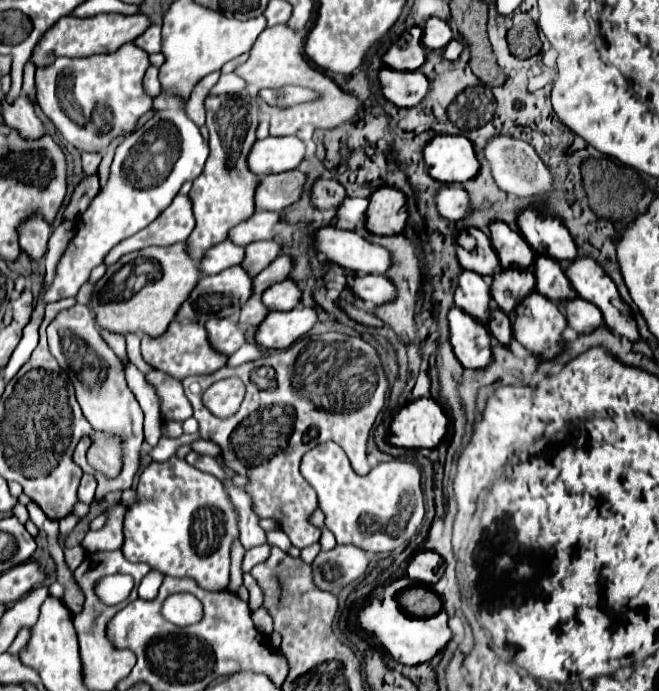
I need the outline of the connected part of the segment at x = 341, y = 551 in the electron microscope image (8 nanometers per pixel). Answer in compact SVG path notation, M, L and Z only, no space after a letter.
M335 545L331 551L321 551L313 563L313 583L337 595L339 589L367 573L369 557L355 545Z

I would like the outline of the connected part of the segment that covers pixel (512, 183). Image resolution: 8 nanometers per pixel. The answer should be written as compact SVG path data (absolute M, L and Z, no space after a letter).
M495 135L487 141L487 145L483 149L483 157L491 165L491 175L493 175L495 183L505 193L519 195L527 201L543 201L539 195L553 189L553 175L549 173L545 163L539 159L535 149L521 139L515 139L509 135Z

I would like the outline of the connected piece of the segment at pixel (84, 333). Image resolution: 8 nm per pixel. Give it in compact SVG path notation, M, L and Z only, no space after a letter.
M73 305L71 309L61 311L47 327L47 337L49 337L49 351L53 353L53 357L57 359L57 363L61 365L63 371L67 371L73 387L75 387L75 395L77 401L83 409L83 415L87 417L87 421L91 423L93 429L99 429L103 433L109 435L117 435L123 443L123 469L121 473L115 477L115 481L109 481L107 477L95 473L91 469L91 465L87 463L85 453L91 447L91 439L85 437L77 443L77 449L73 453L75 463L85 471L95 475L97 479L97 495L95 499L99 501L103 495L107 495L109 491L123 491L123 489L131 489L133 477L139 469L139 449L143 443L143 411L135 399L135 395L131 393L131 389L127 387L125 381L125 373L123 373L123 365L119 361L119 357L109 349L109 345L103 341L103 337L99 335L95 323L93 323L93 315L85 305Z

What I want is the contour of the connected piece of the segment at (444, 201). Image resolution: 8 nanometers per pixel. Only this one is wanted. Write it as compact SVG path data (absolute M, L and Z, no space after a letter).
M443 185L435 195L435 205L441 217L449 221L459 221L469 215L469 197L465 191L453 185Z

